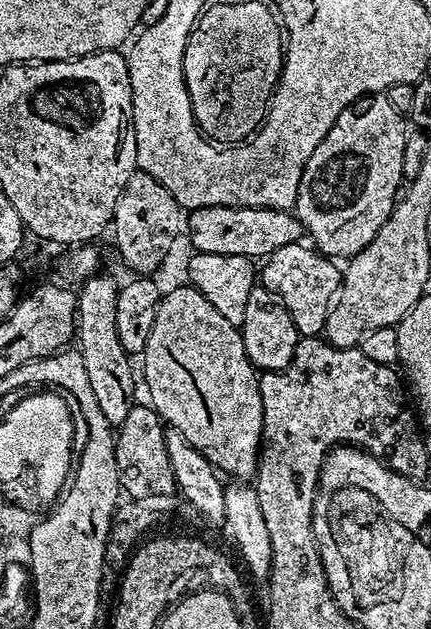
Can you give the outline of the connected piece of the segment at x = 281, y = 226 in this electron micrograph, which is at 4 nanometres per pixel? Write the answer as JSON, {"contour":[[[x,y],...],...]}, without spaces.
{"contour":[[[205,206],[194,209],[185,220],[185,236],[191,239],[192,249],[205,254],[237,254],[252,258],[266,258],[286,244],[294,244],[304,235],[298,217],[281,208],[226,208],[225,206]]]}

